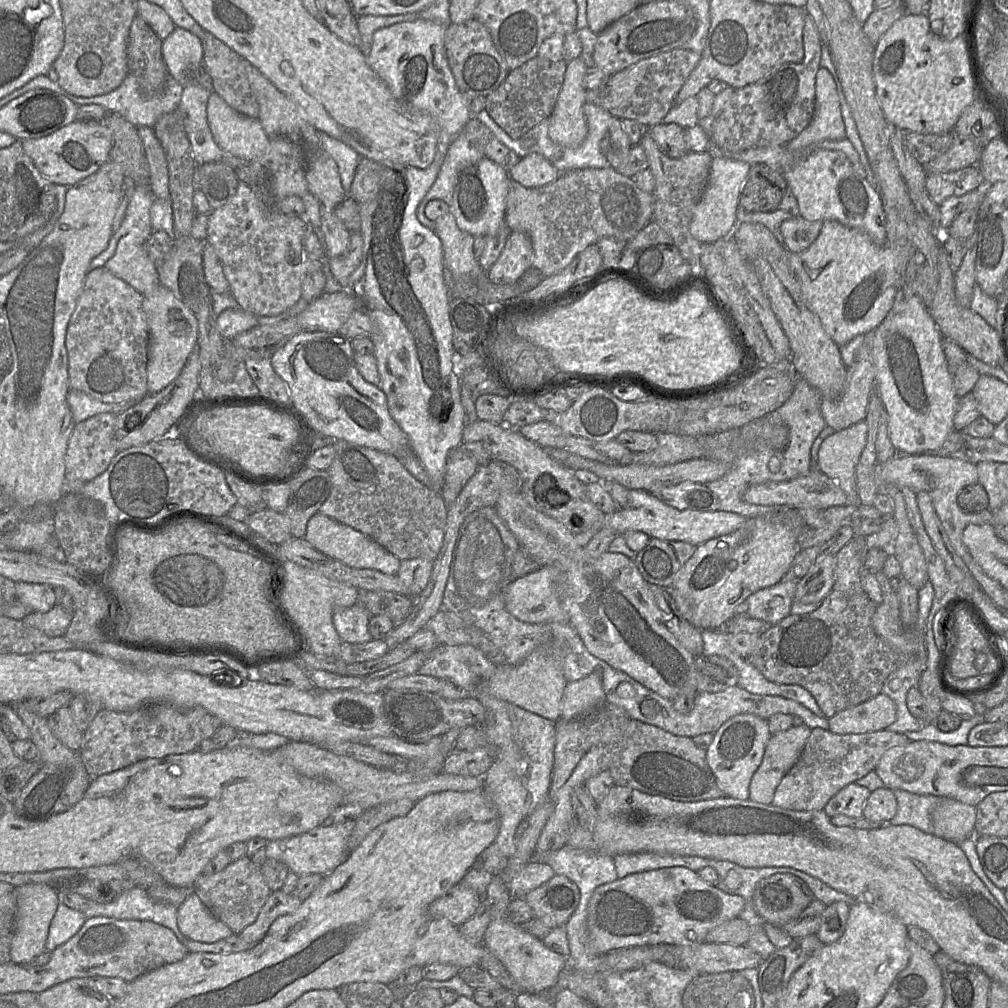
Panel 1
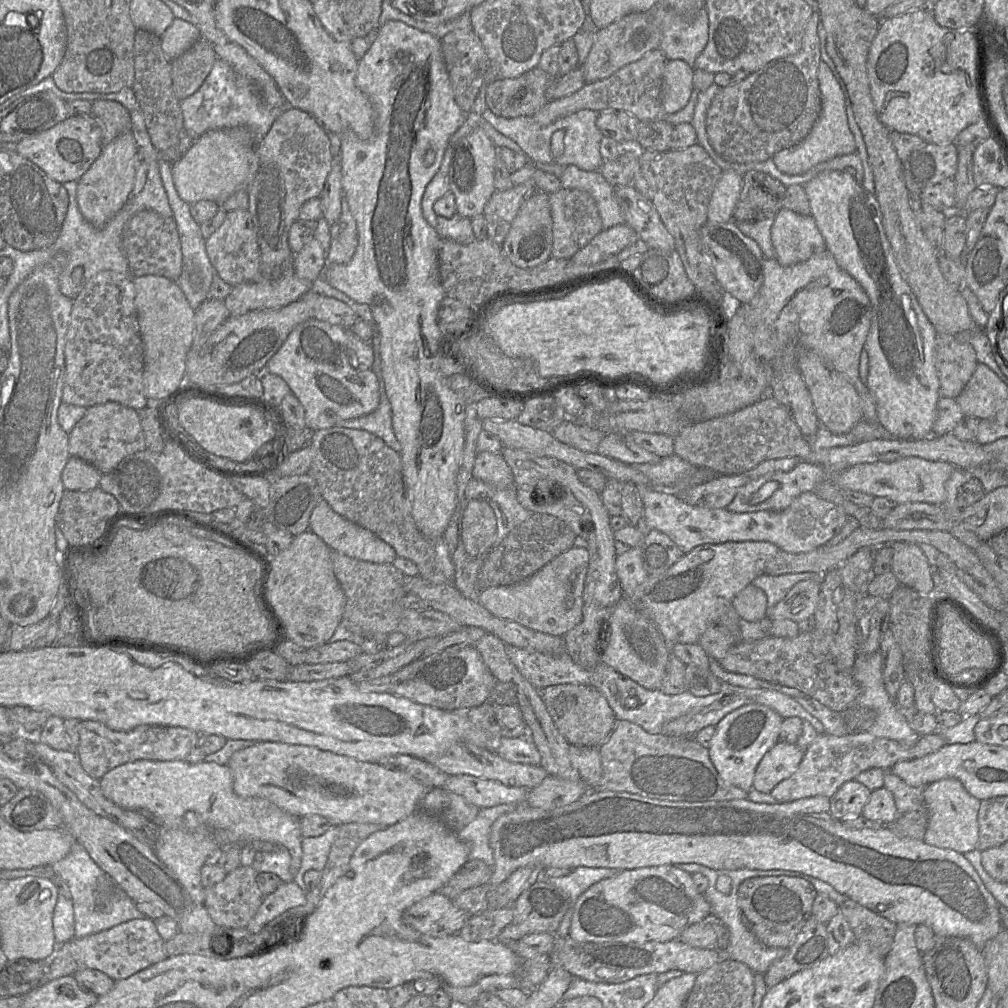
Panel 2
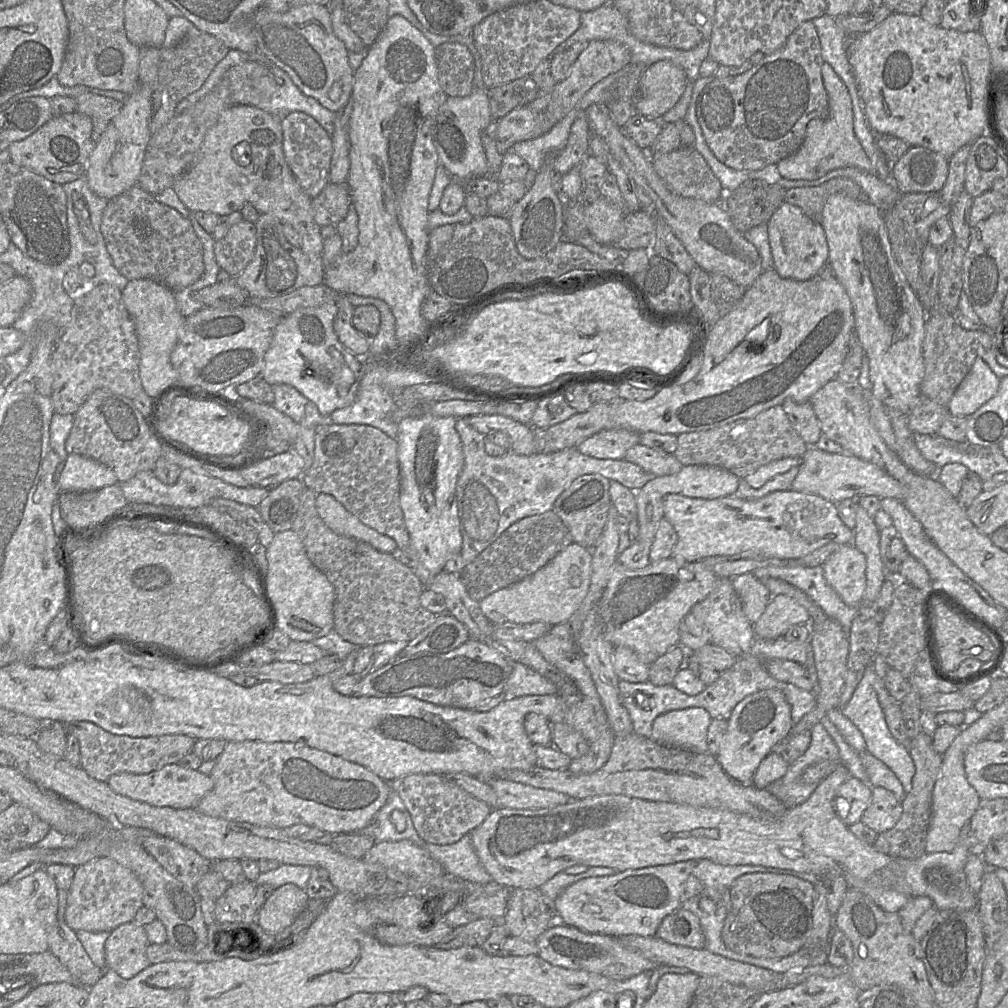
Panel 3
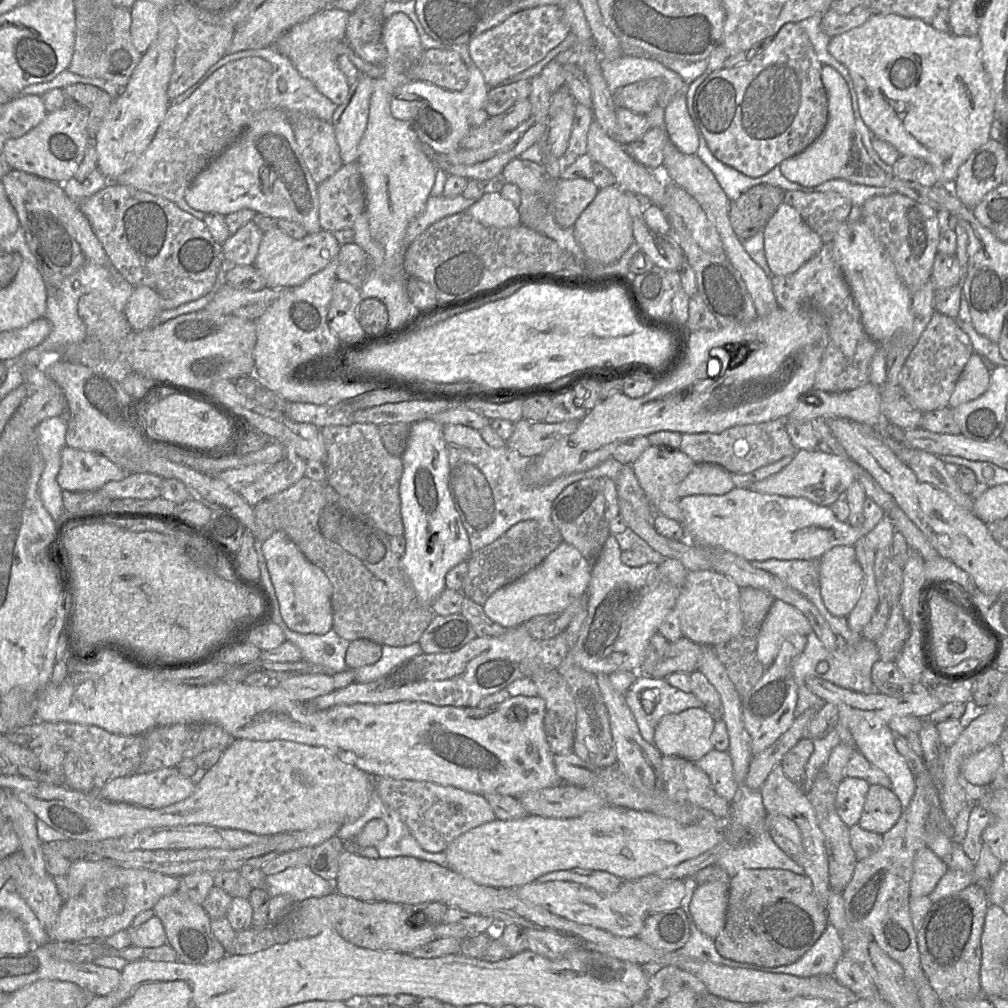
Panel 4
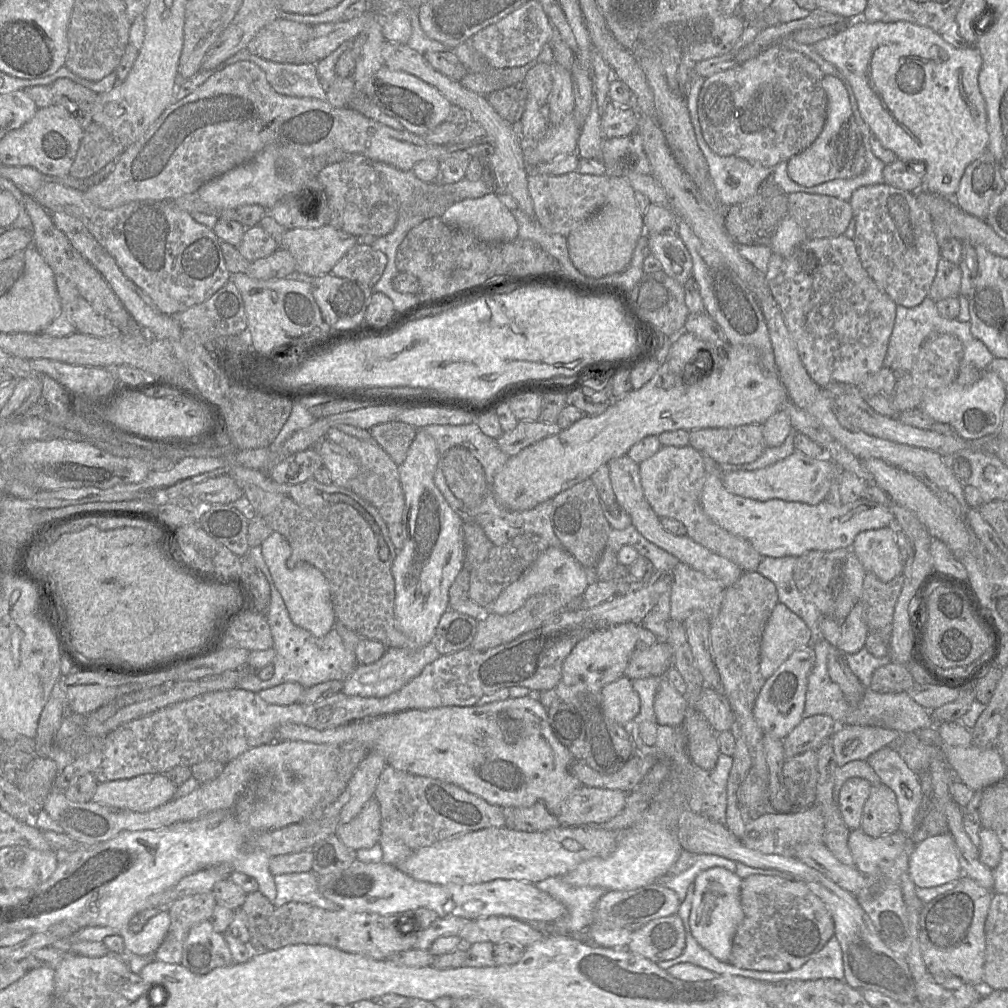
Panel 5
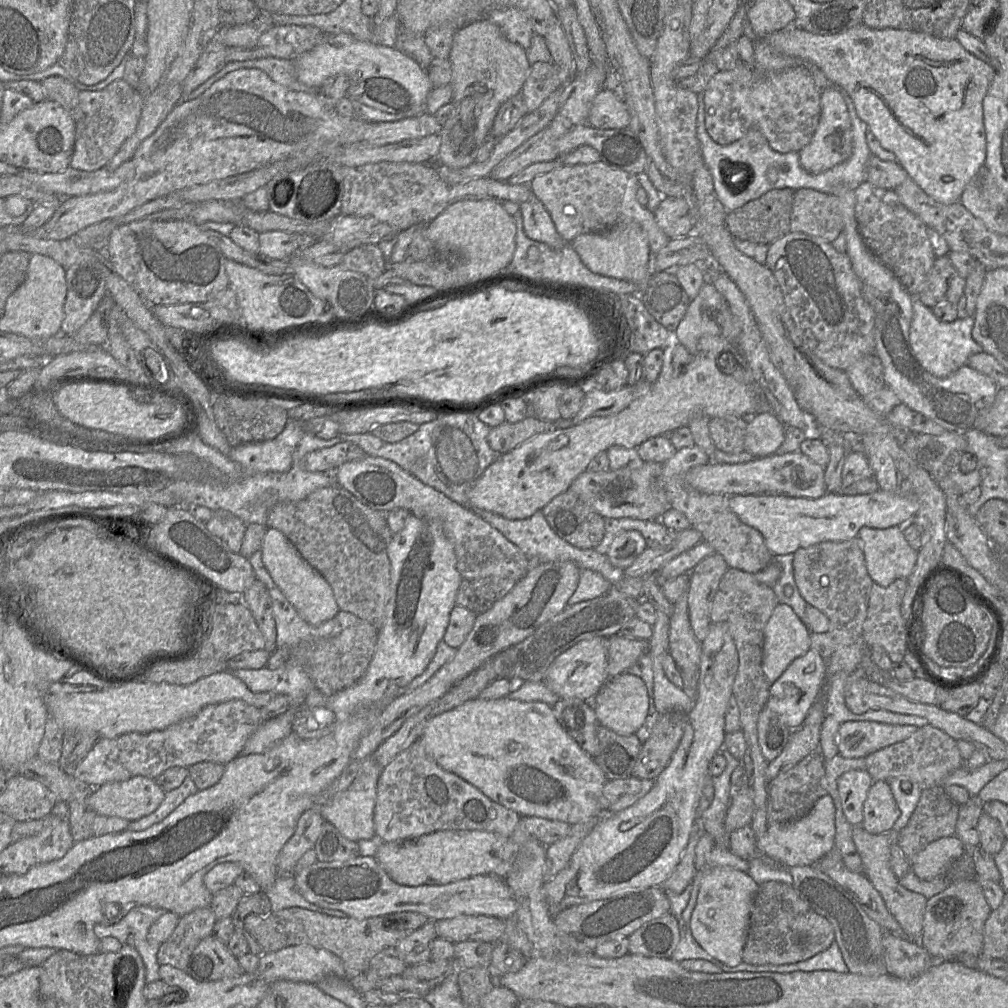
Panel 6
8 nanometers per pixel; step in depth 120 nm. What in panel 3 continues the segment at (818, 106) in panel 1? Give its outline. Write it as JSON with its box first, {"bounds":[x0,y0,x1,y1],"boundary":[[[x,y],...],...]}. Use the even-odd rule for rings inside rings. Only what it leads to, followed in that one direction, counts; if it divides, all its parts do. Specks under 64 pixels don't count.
{"bounds":[776,62,873,180],"boundary":[[[824,62],[821,71],[828,96],[828,115],[808,123],[800,148],[776,163],[778,172],[788,180],[816,180],[832,170],[844,167],[873,173],[872,163],[854,133],[852,101],[846,85],[829,63]]]}

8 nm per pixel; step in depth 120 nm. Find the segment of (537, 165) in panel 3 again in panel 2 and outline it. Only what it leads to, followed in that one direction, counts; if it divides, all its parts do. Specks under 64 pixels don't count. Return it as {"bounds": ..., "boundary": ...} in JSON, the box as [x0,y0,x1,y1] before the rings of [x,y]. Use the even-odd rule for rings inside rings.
{"bounds":[482,108,605,171],"boundary":[[[489,108],[484,110],[482,118],[496,131],[516,142],[531,163],[557,164],[561,166],[574,165],[584,171],[599,171],[605,160],[600,154],[600,143],[603,135],[596,126],[598,114],[599,112],[589,109],[579,110],[544,127],[538,125],[532,117],[500,117],[495,115]]]}

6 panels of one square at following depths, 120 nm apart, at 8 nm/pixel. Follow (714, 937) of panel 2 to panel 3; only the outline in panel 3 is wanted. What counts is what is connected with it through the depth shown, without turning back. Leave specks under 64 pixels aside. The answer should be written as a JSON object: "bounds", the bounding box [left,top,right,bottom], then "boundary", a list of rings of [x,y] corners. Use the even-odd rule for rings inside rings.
{"bounds":[655,906,705,947],"boundary":[[[684,906],[664,917],[655,937],[685,947],[705,947],[705,936],[698,916]]]}

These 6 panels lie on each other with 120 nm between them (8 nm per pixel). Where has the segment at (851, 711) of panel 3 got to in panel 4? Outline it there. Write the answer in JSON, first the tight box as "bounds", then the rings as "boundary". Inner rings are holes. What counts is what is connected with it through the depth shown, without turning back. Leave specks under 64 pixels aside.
{"bounds":[849,723,915,809],"boundary":[[[866,723],[855,725],[849,730],[856,750],[888,776],[891,790],[905,809],[915,793],[915,780],[904,757],[895,747],[892,730],[888,725],[871,727]]]}

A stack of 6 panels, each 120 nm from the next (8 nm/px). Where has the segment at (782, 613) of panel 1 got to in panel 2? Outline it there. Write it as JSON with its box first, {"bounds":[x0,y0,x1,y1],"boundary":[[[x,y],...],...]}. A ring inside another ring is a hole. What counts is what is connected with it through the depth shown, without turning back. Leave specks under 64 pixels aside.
{"bounds":[753,573,825,617],"boundary":[[[789,573],[778,576],[762,574],[756,577],[753,584],[764,591],[767,597],[767,615],[769,617],[771,610],[779,603],[789,591],[798,583],[804,580],[824,581],[825,573]]]}

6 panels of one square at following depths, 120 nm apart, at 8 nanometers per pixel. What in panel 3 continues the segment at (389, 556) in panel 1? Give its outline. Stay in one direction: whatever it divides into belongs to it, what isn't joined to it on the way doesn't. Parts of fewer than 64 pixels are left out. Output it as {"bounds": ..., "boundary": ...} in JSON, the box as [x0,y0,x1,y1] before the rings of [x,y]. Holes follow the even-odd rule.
{"bounds":[315,494,397,554],"boundary":[[[317,494],[315,505],[325,525],[336,534],[368,543],[383,553],[392,554],[397,548],[394,539],[363,524],[332,495]]]}

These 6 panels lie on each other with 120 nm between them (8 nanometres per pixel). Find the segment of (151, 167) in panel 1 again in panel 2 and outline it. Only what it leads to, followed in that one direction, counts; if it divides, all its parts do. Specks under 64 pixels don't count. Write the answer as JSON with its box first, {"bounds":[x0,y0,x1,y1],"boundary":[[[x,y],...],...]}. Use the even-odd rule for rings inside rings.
{"bounds":[158,158,216,310],"boundary":[[[160,158],[158,159],[159,174],[173,213],[172,217],[177,224],[181,249],[183,250],[182,274],[177,279],[177,282],[192,309],[196,310],[205,299],[209,298],[209,290],[216,272],[208,257],[206,240],[202,236],[200,225],[192,217],[190,205],[179,197],[175,189],[171,168],[172,165],[169,162]]]}

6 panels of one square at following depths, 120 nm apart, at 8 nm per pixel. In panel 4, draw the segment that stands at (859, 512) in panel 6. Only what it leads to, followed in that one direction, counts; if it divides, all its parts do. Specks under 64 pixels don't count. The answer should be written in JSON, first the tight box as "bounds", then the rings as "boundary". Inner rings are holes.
{"bounds":[679,487,886,562],"boundary":[[[738,487],[723,495],[690,495],[683,497],[679,500],[679,507],[683,513],[682,526],[687,540],[704,548],[729,551],[749,562],[768,559],[819,560],[834,547],[854,547],[857,540],[872,531],[886,515],[885,511],[876,502],[866,497],[863,503],[863,524],[860,527],[854,527],[848,522],[839,521],[830,506],[817,505],[806,498],[762,494]]]}

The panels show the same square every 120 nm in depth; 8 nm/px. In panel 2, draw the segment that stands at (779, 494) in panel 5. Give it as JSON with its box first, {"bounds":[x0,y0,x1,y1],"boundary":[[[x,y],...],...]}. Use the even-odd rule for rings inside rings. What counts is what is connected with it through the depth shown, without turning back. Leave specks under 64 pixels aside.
{"bounds":[834,457,956,505],"boundary":[[[906,457],[890,462],[862,463],[834,475],[841,489],[863,492],[874,497],[885,497],[894,505],[904,503],[930,503],[940,505],[946,500],[945,482],[956,467],[947,462],[932,462],[918,457]]]}

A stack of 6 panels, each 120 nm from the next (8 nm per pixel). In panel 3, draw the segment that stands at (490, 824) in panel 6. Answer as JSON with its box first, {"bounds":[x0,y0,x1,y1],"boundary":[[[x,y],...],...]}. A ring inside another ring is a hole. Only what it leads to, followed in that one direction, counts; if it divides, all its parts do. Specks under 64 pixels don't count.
{"bounds":[390,774,492,844],"boundary":[[[410,774],[390,782],[410,812],[416,832],[425,842],[453,844],[481,825],[492,812],[485,802],[448,781],[443,775]]]}

